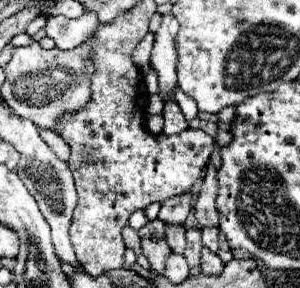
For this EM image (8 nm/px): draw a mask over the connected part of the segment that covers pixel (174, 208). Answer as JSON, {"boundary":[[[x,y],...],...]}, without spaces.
{"boundary":[[[186,192],[186,196],[178,196],[178,198],[170,198],[166,202],[162,202],[162,210],[158,214],[158,218],[164,224],[178,224],[182,226],[190,214],[190,192]]]}

